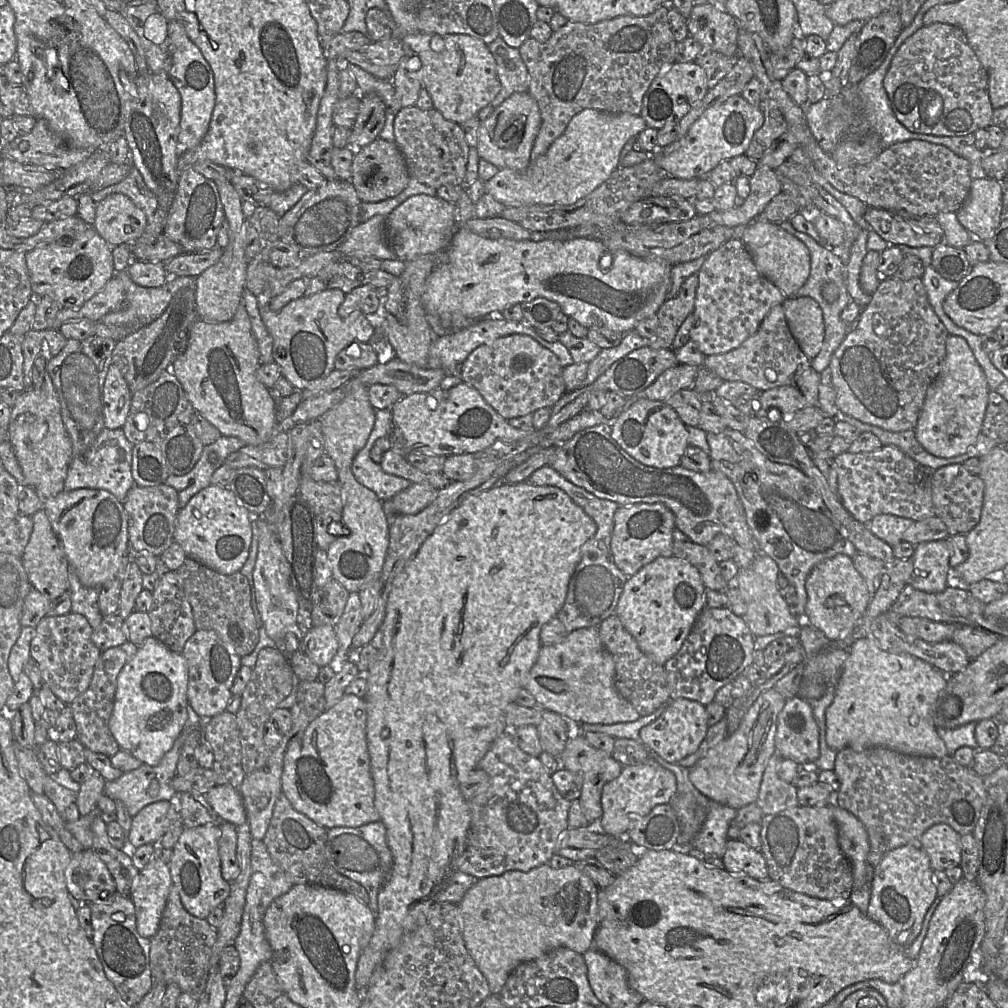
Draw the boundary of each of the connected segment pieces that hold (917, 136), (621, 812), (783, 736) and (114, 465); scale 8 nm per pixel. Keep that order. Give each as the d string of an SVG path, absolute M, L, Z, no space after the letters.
M910 132L901 133L894 136L894 142L904 142L908 140L924 140L934 144L940 144L948 147L957 155L967 159L970 163L970 176L973 179L985 178L987 175L982 167L982 150L975 146L975 143L966 143L962 137L935 136L923 133Z
M648 757L639 764L625 766L618 777L607 782L602 788L603 812L596 826L605 834L626 837L634 819L644 817L659 804L670 804L676 789L675 775L652 757Z
M796 695L785 701L777 717L774 745L783 759L791 759L800 766L810 767L810 764L819 757L819 727L814 718L812 708L806 700Z
M104 428L87 452L72 458L66 475L64 490L105 489L120 502L123 502L128 491L135 485L131 473L132 450L133 444L128 441L122 428Z

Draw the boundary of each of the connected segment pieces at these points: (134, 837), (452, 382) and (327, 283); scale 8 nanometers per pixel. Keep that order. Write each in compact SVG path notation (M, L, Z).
M170 801L151 803L132 817L129 842L136 848L159 841L170 826Z
M491 316L480 319L476 321L473 325L453 334L434 337L429 349L427 367L430 369L445 369L448 373L451 373L451 375L448 375L442 380L439 386L443 390L448 390L463 382L462 378L460 377L460 367L473 350L475 350L481 345L490 344L500 337L513 334L530 336L541 346L549 349L552 353L554 353L558 357L563 367L574 363L570 352L560 341L556 341L554 343L545 341L539 336L539 334L533 327L525 324L524 322L507 321L501 316Z
M341 260L328 265L315 277L310 278L304 295L310 296L329 289L340 289L348 294L354 288L364 285L388 289L396 278L380 269L364 271L353 262Z

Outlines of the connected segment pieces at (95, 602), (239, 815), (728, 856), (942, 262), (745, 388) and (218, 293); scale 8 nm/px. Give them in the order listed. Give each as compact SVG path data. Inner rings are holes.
M69 569L69 588L71 593L71 612L85 616L90 626L96 629L103 616L99 610L100 588L81 584L73 569Z
M216 785L204 795L221 821L232 823L235 826L247 822L247 813L239 789L230 785Z
M741 839L727 840L722 861L724 869L731 874L746 874L757 880L766 880L769 878L766 860L761 851L748 846Z
M940 243L933 248L932 266L945 279L960 282L972 270L972 265L962 248Z
M724 381L714 393L732 403L749 417L754 417L760 408L760 390L741 381Z
M216 179L213 181L220 194L224 218L229 224L229 243L223 249L223 254L218 262L196 277L195 299L199 319L209 323L220 323L234 317L246 288L245 219L252 216L259 205L249 200L241 201L230 180Z

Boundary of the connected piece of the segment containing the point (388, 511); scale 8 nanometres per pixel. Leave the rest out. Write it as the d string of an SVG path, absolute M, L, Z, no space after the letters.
M412 483L408 488L383 502L386 516L416 514L431 504L438 495L438 489L426 483Z

